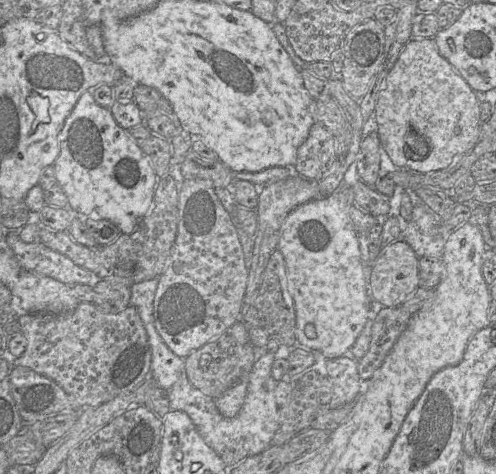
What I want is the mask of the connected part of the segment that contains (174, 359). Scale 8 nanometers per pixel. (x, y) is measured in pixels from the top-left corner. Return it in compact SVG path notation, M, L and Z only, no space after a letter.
M155 277L132 284L131 286L130 305L137 310L143 322L151 348L150 377L158 387L166 391L171 410L185 412L192 420L205 443L219 456L238 438L245 440L249 456L262 453L270 446L271 440L279 428L279 409L275 399L277 381L274 380L271 374L272 365L276 359L287 359L294 346L280 345L276 352L266 352L255 361L249 375L247 393L241 410L237 416L226 418L218 411L215 399L203 394L190 383L186 374L185 359L175 355L157 332L154 323L153 307L158 283L159 277Z

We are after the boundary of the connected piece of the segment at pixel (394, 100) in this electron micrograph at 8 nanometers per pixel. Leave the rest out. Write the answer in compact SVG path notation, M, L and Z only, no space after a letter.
M434 38L411 39L403 48L379 92L374 119L382 149L399 169L427 173L447 168L467 154L480 131L480 108L474 90L439 53Z

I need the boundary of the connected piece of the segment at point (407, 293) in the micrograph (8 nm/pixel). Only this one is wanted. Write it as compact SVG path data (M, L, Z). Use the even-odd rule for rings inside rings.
M404 240L387 245L372 266L369 291L382 307L401 306L419 287L418 256Z

